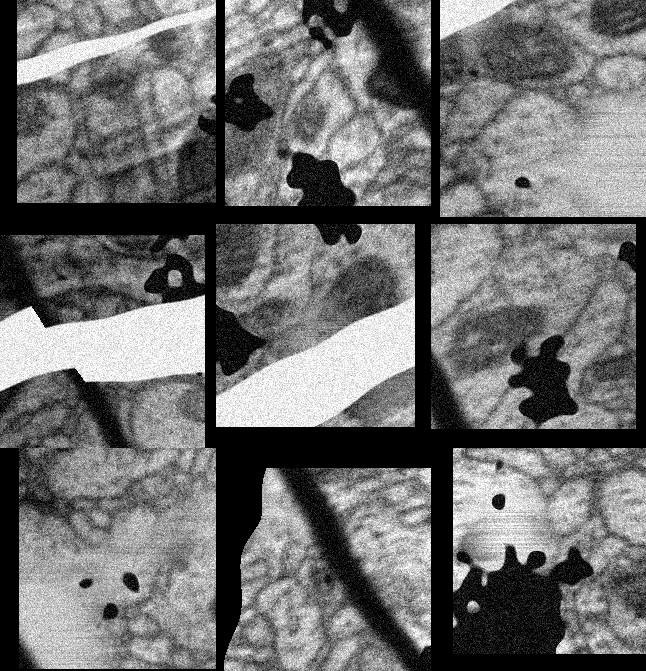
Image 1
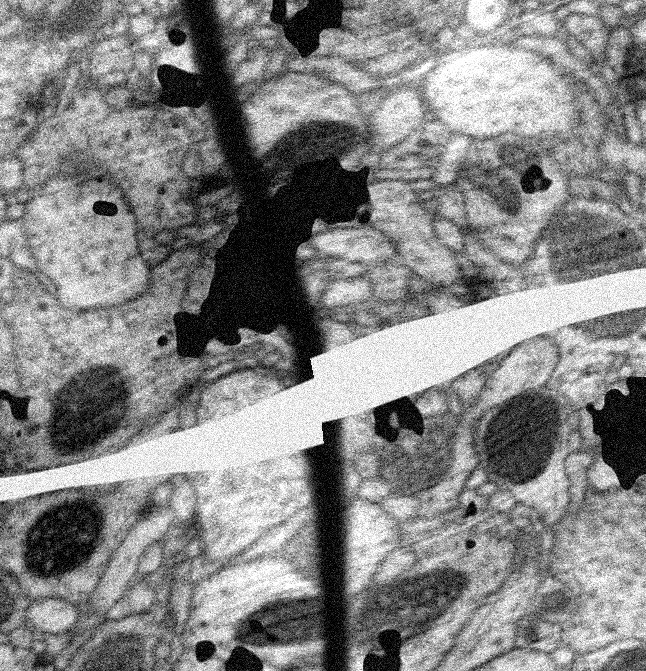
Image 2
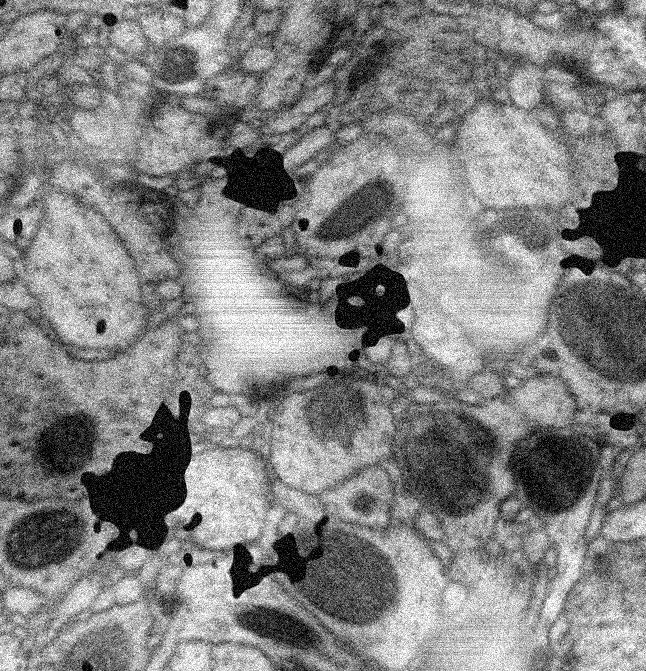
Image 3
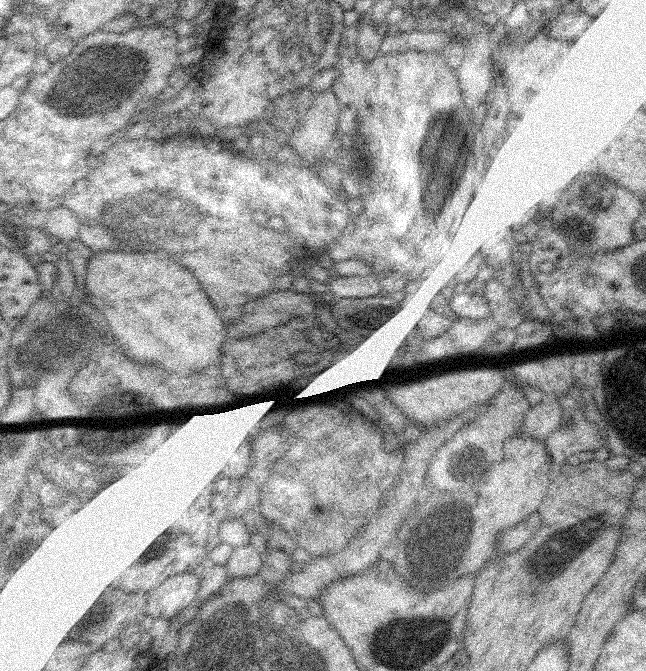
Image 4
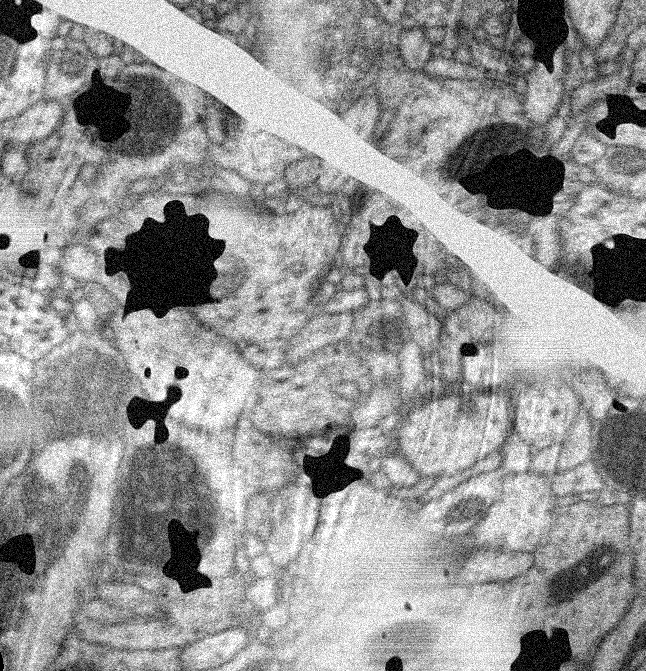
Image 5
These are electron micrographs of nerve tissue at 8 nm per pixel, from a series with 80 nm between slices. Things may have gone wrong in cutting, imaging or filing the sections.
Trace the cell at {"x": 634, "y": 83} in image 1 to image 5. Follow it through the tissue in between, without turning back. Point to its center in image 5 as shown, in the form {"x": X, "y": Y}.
{"x": 212, "y": 651}

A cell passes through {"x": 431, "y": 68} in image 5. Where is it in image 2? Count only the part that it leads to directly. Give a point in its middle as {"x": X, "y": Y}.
{"x": 334, "y": 67}

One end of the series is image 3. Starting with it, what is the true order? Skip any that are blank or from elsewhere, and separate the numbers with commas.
3, 2, 1, 4, 5

